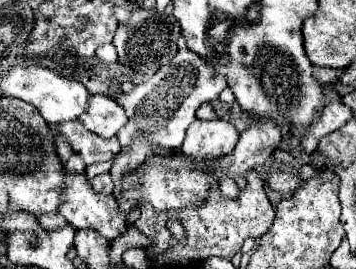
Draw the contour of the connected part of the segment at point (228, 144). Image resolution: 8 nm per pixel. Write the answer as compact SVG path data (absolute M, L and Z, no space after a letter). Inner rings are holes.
M196 119L186 129L186 139L180 151L188 157L214 159L214 157L222 157L222 153L232 153L236 143L238 143L238 131L228 121Z

